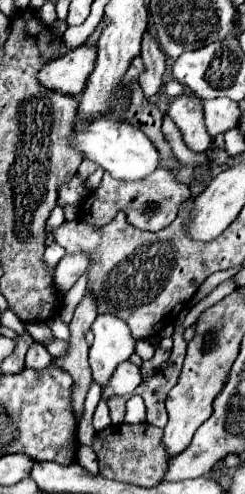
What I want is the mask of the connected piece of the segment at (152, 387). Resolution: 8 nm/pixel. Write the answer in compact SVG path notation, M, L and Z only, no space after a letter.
M177 332L173 336L173 350L169 356L169 366L165 370L157 370L147 382L141 382L133 394L143 396L145 406L147 406L147 422L153 426L163 428L167 424L167 410L165 410L165 398L171 386L179 380L183 358L185 358L185 348L187 342L183 340L183 334Z

